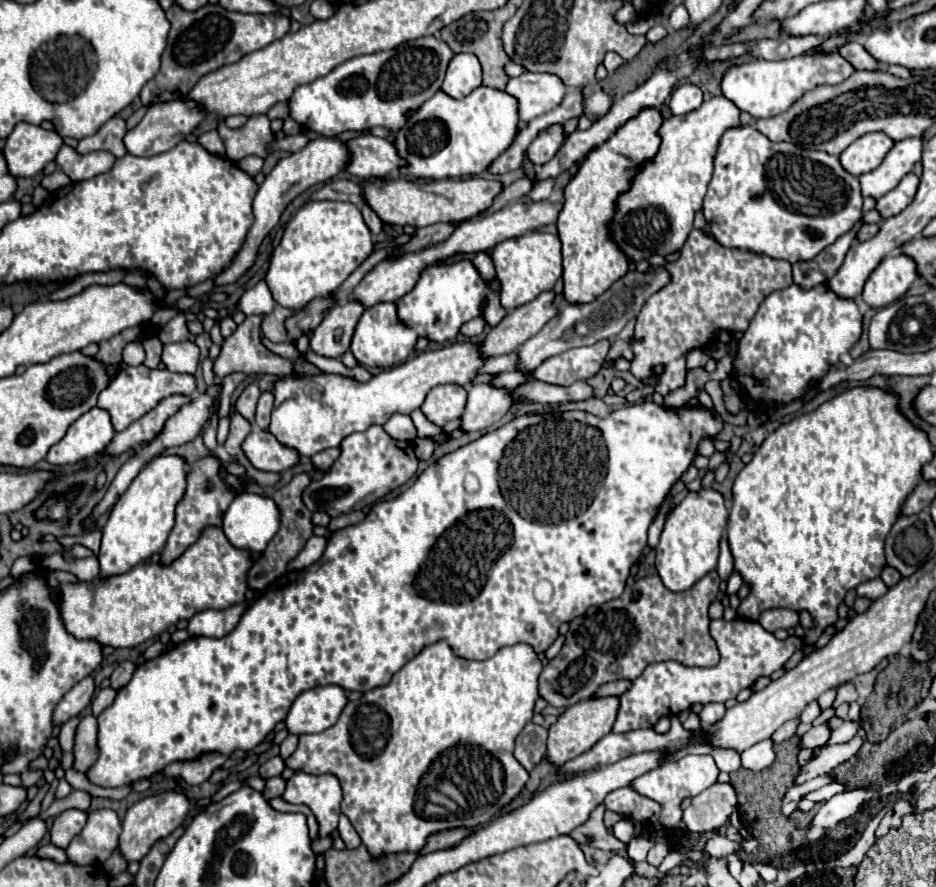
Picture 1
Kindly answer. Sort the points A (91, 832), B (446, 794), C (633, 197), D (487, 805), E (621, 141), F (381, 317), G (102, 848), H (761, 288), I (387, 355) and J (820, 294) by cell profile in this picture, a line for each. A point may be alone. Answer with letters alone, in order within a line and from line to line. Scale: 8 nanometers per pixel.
A G
B D
C
E
F I
H
J

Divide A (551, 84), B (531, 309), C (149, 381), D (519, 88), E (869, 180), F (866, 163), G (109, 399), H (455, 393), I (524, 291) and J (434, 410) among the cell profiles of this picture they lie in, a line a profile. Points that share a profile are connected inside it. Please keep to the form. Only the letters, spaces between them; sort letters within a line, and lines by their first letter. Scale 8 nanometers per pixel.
A D
B
C G
E
F
H J
I

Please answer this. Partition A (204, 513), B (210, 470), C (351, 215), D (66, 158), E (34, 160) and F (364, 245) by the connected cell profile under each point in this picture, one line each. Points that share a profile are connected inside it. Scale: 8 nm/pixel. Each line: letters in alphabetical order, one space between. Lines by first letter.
A B
C F
D
E

